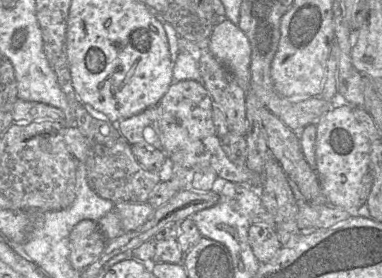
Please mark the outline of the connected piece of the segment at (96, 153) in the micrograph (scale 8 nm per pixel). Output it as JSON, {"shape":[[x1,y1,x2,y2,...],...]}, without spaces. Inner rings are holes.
{"shape":[[66,56,54,66,57,81,69,103,69,113,74,119,74,125,87,140,88,157,85,162,87,181,90,188,101,198,113,203,146,203,153,189,161,183,158,173,145,170,131,151,131,145,120,133,117,124,109,120,99,120,92,117,86,106,78,98,72,85]]}

